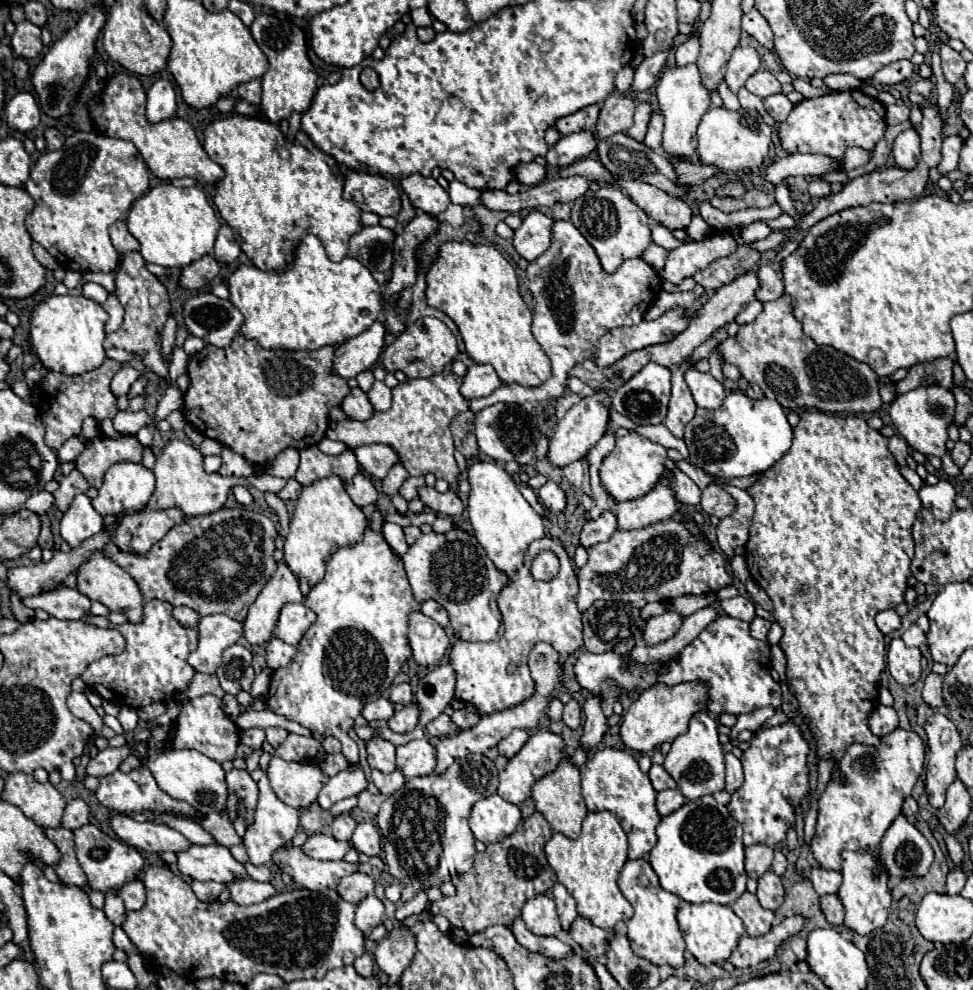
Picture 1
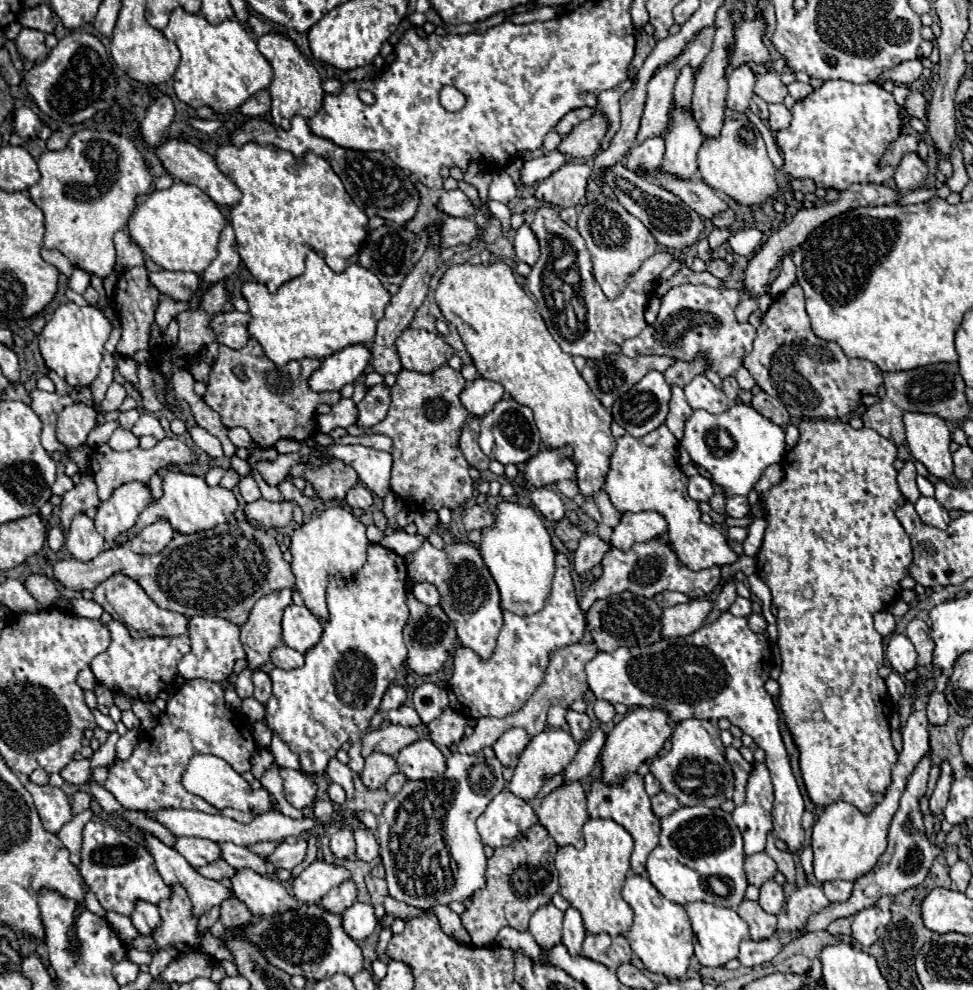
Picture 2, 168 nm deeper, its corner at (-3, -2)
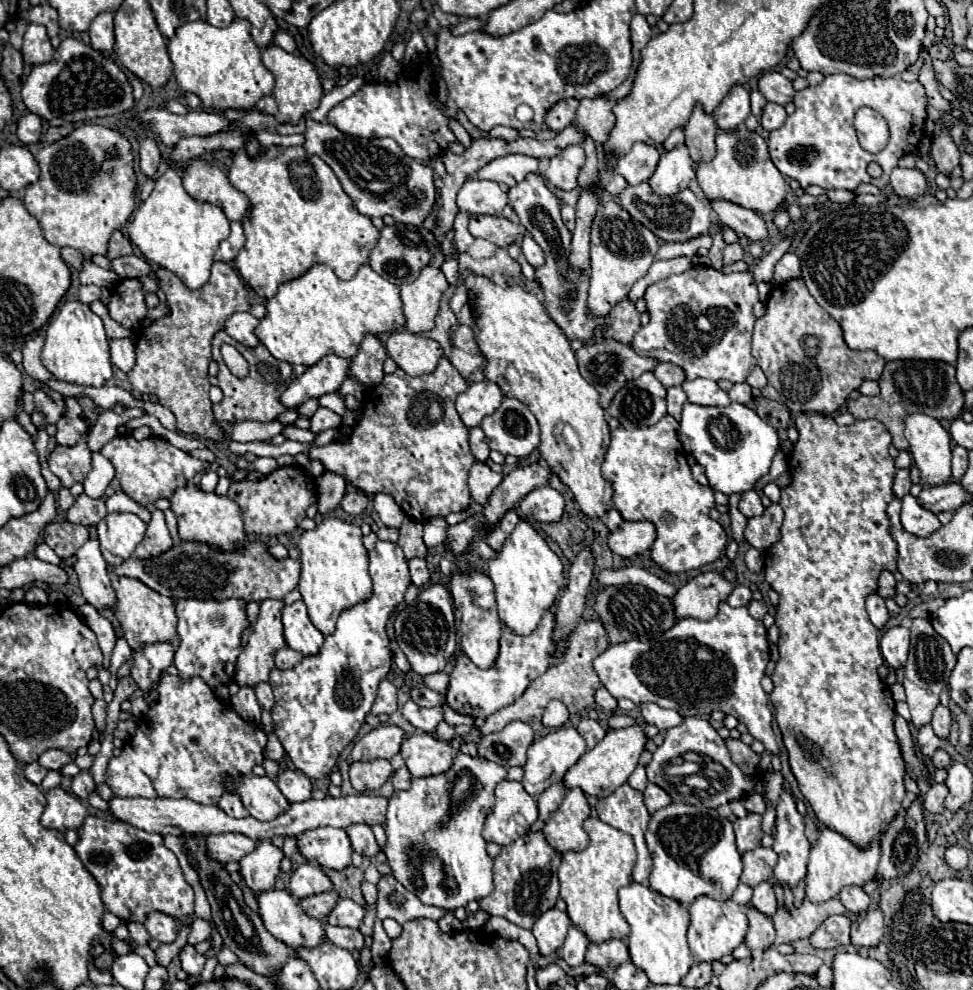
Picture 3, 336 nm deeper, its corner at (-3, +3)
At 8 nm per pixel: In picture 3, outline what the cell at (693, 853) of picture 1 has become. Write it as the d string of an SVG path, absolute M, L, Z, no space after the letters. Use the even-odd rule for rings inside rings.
M672 802L652 814L646 844L654 862L650 888L666 898L674 898L682 904L692 902L700 894L728 900L740 882L742 858L734 842L732 822L720 816L718 810Z

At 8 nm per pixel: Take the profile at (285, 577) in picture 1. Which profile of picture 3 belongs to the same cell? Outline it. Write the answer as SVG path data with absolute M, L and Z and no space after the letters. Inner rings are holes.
M264 600L260 604L260 616L248 638L246 648L238 656L236 664L236 684L256 686L268 682L270 670L274 668L276 650L286 646L280 612L284 608L282 600Z

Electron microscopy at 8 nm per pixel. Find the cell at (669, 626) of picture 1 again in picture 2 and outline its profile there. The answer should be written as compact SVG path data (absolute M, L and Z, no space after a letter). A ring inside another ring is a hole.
M690 599L684 605L674 605L662 613L662 637L688 637L704 625L706 615L712 609L708 599Z

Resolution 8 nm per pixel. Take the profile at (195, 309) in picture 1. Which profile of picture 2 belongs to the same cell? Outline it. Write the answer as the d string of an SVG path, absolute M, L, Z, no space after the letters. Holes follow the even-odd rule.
M220 311L214 313L210 319L210 329L214 331L216 339L220 345L226 345L230 349L240 349L248 343L248 323L250 323L250 313L240 313L240 311Z

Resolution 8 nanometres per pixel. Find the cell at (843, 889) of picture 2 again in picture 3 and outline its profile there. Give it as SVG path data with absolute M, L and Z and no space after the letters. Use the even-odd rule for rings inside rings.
M846 886L846 888L840 892L840 900L842 900L842 904L846 906L846 910L848 910L850 914L862 914L862 912L866 912L866 910L870 908L870 904L872 904L870 896L868 896L862 888L858 888L858 886Z

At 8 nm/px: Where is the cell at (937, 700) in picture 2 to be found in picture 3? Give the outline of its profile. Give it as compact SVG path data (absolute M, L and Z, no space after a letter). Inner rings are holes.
M938 704L936 710L934 710L934 716L932 716L932 722L930 722L930 724L932 724L936 736L938 736L940 740L946 740L948 734L950 734L950 724L952 724L950 710L948 710L946 706Z

